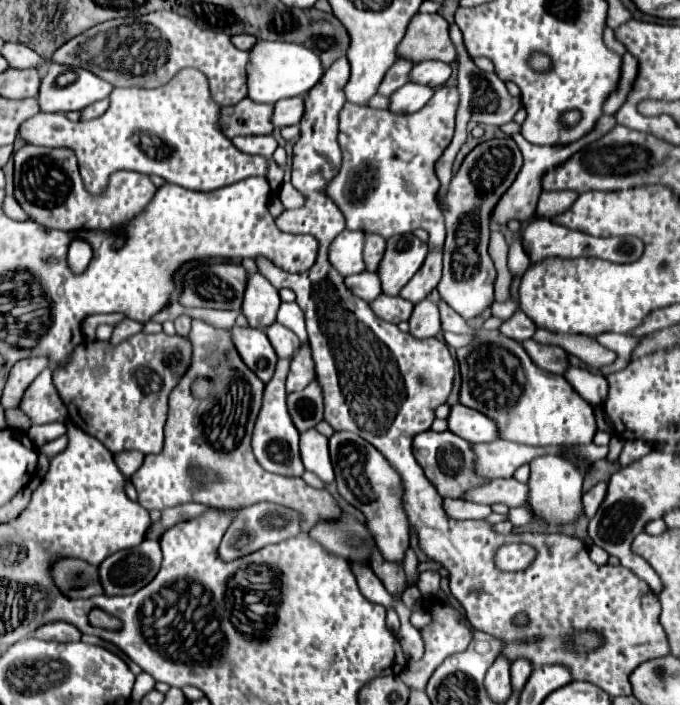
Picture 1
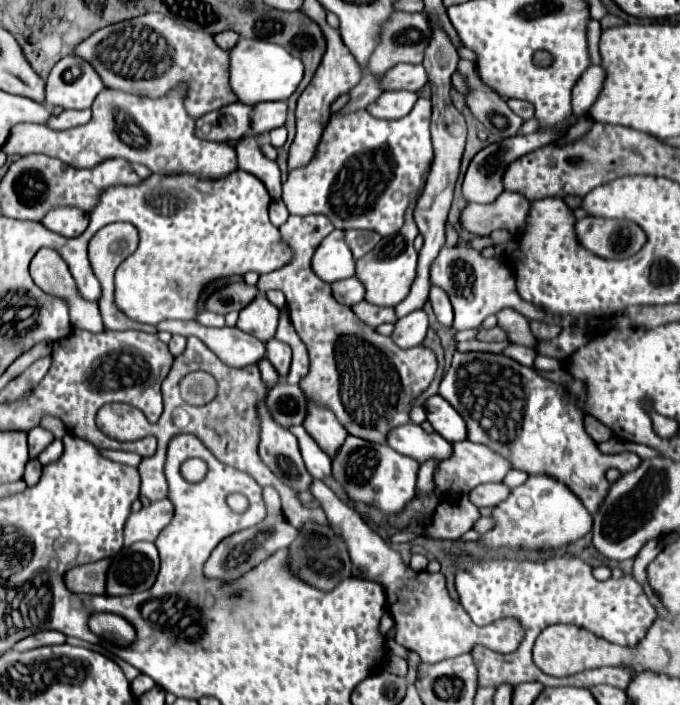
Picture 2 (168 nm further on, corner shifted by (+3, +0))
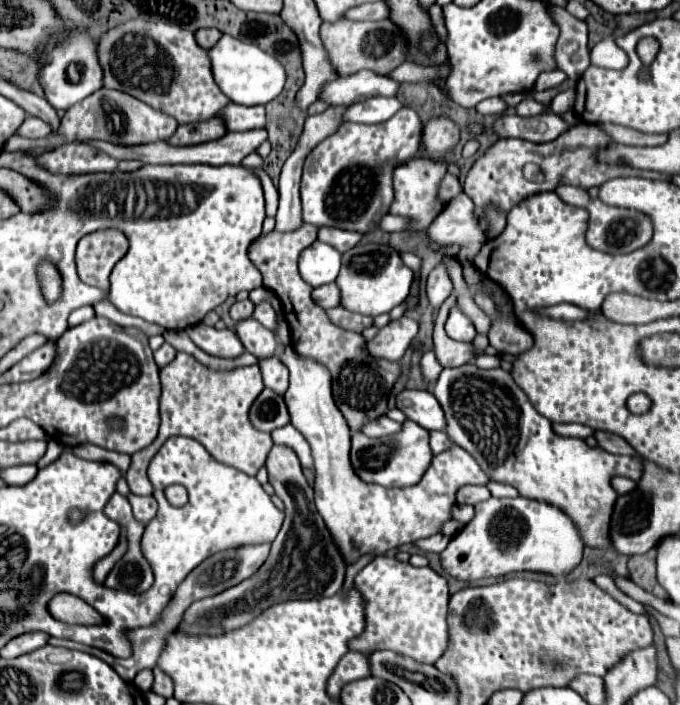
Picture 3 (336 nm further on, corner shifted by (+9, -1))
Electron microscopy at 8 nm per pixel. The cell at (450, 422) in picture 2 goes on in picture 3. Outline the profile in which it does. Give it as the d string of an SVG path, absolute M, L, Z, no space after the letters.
M406 389L398 395L396 405L410 421L416 421L428 431L446 431L446 417L430 391Z

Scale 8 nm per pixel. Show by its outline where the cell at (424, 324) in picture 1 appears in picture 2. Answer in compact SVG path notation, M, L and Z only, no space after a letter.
M414 310L414 312L400 318L394 324L394 332L390 334L390 338L394 340L396 346L406 350L406 348L420 346L426 332L428 332L428 316L426 316L426 312L424 310Z

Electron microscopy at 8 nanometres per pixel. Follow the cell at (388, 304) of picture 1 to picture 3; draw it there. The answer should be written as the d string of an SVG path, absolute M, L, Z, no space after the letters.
M336 307L336 309L328 309L328 317L332 319L332 323L344 327L344 329L352 329L352 331L364 331L366 327L370 327L374 323L372 317L348 311L344 307Z

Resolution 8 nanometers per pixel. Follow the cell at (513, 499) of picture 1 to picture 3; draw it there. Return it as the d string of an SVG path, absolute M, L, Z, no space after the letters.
M464 485L464 487L460 487L456 499L458 499L458 503L462 503L462 505L476 505L476 503L480 503L480 501L490 499L490 491L488 491L488 487Z

